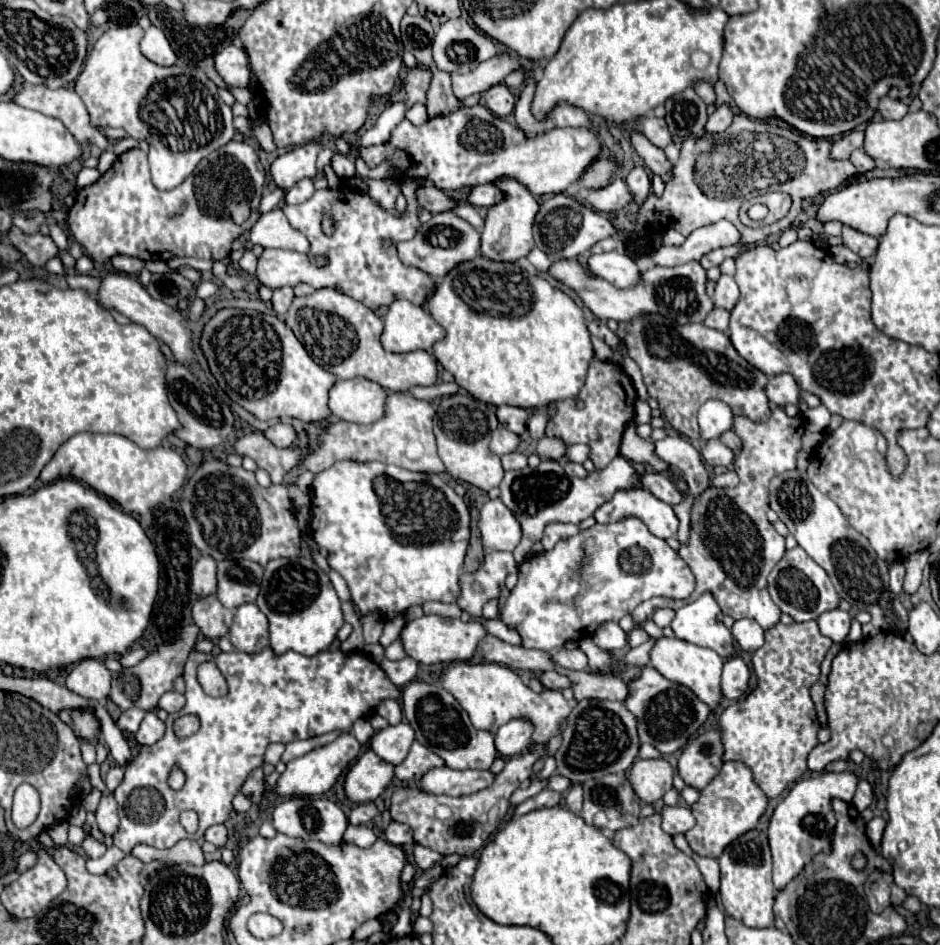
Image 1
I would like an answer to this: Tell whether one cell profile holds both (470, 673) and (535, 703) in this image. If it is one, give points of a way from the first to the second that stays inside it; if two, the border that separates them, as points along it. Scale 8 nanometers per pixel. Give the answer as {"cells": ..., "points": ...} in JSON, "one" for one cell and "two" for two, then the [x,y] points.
{"cells":"one","points":[[505,684]]}

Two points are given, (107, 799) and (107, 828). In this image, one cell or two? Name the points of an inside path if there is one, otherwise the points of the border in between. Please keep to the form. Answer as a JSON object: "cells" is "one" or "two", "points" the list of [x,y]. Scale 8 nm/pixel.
{"cells":"one","points":[[106,814]]}

